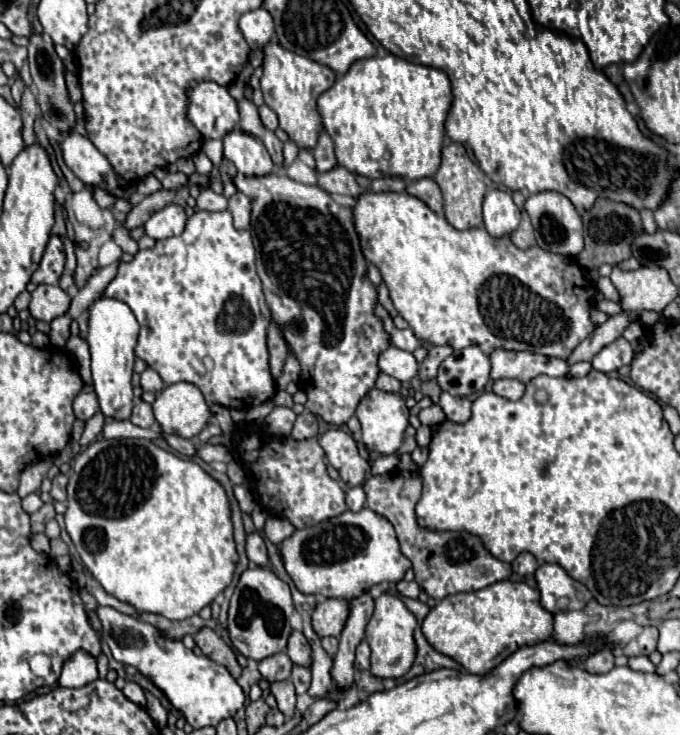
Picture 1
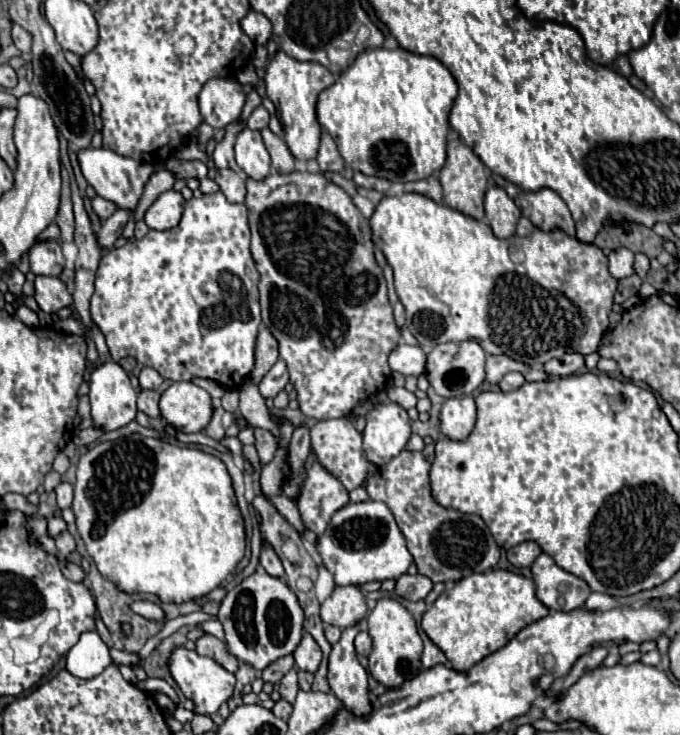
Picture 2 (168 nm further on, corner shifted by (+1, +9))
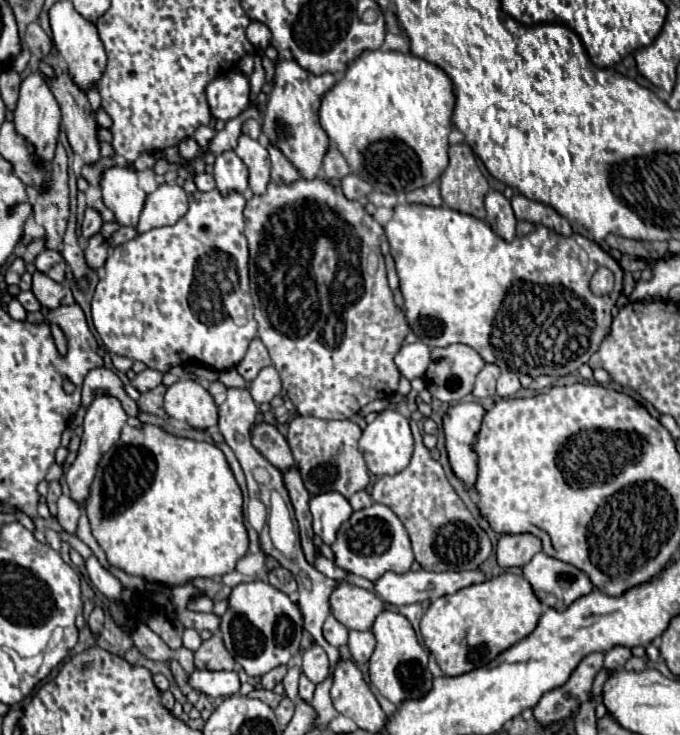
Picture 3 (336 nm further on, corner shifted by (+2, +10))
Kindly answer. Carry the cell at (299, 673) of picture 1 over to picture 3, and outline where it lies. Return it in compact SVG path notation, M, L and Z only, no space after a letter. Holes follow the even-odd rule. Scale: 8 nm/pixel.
M300 675L300 699L304 699L304 701L312 701L314 687L316 687L316 685L314 685L306 675Z

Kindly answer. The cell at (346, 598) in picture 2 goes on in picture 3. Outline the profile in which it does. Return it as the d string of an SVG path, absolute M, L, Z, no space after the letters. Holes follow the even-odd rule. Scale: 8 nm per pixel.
M340 583L330 595L330 609L344 627L366 631L372 627L378 613L382 613L384 603L362 587Z

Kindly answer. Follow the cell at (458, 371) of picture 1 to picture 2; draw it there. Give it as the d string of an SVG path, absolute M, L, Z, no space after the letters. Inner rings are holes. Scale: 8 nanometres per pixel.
M475 340L437 344L427 356L425 376L433 390L443 398L469 396L485 380L485 352Z

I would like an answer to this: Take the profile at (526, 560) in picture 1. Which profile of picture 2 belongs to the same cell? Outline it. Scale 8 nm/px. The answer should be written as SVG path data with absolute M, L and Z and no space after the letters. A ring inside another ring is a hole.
M521 542L517 546L513 546L511 550L507 550L507 560L517 566L517 568L523 568L523 566L531 566L533 560L541 554L539 550L539 544L537 542Z

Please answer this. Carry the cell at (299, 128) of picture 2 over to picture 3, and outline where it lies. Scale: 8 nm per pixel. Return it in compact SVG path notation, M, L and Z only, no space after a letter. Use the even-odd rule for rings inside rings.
M276 59L274 65L274 89L268 97L268 107L262 117L264 137L290 159L302 177L316 177L328 149L328 135L318 123L318 107L322 95L336 83L336 77L332 73L314 75L300 67L294 59Z

